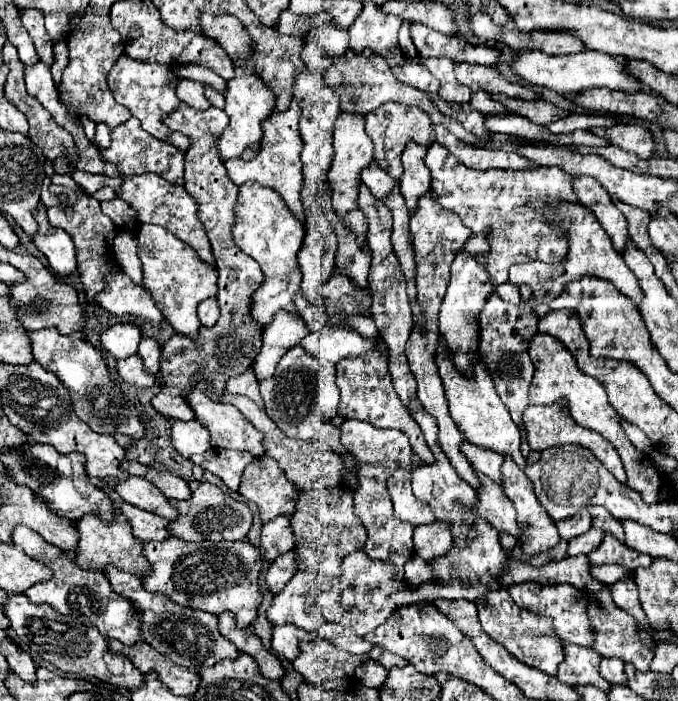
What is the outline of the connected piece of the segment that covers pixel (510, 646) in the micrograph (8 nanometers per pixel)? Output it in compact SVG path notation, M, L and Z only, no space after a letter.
M503 588L491 590L485 596L485 602L479 604L479 608L481 608L481 616L483 616L481 626L493 640L503 644L523 664L533 666L551 676L557 674L557 666L565 658L565 654L561 650L561 640L553 634L553 626L549 626L549 622L541 622L539 618L533 618L533 614L529 614L529 610L521 610L513 602L509 592Z

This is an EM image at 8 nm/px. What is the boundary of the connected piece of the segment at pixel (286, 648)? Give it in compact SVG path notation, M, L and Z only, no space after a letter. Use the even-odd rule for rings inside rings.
M293 624L275 626L273 638L271 638L271 648L279 656L285 656L289 662L293 662L299 654L299 640L317 640L317 638L319 638L317 632L305 632Z

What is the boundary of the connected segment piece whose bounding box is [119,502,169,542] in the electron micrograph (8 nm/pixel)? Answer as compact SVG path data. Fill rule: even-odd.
M123 502L119 506L121 514L127 516L133 536L139 542L149 542L149 540L165 540L169 538L167 534L167 522L157 518L155 514L149 514L145 510L137 510L137 506L129 506L127 502Z

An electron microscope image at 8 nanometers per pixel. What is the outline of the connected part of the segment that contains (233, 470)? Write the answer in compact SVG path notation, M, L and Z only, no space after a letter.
M211 448L205 454L193 454L191 460L197 466L201 466L203 470L209 470L215 476L219 476L229 490L237 490L243 470L245 470L245 466L251 464L253 456L249 452Z

